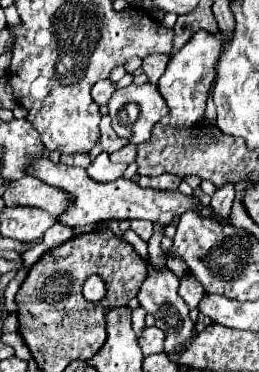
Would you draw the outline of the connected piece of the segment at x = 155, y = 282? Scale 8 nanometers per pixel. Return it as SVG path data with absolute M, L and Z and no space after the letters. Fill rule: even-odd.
M148 268L148 278L144 280L144 284L138 292L138 300L140 300L140 306L156 318L156 326L160 330L164 330L164 334L166 334L164 352L168 356L182 354L188 348L188 342L194 336L196 328L194 328L194 322L190 320L190 308L178 294L178 278L168 268L164 268L164 272L156 272L156 270ZM148 290L152 290L152 292L148 292Z

